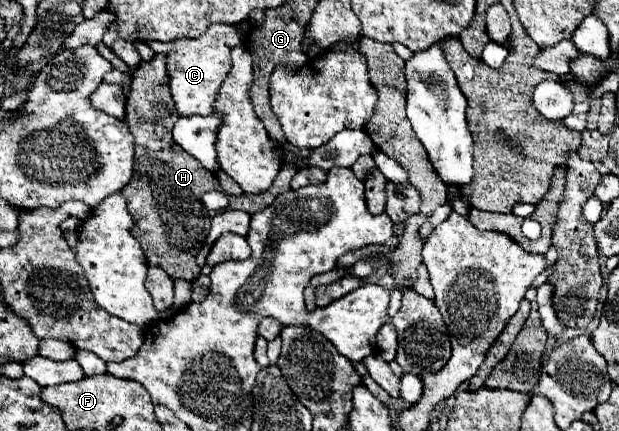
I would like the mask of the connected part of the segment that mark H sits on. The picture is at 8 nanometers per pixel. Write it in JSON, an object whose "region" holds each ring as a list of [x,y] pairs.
{"region":[[[155,55],[133,71],[127,95],[127,127],[135,137],[135,165],[133,179],[121,193],[127,197],[129,213],[135,219],[133,235],[141,241],[149,265],[161,267],[173,281],[185,279],[193,283],[201,275],[195,257],[203,247],[211,219],[215,217],[213,211],[205,209],[201,195],[219,191],[221,187],[215,173],[209,173],[195,157],[173,141],[171,131],[177,119],[179,115],[169,91],[167,57]]]}

